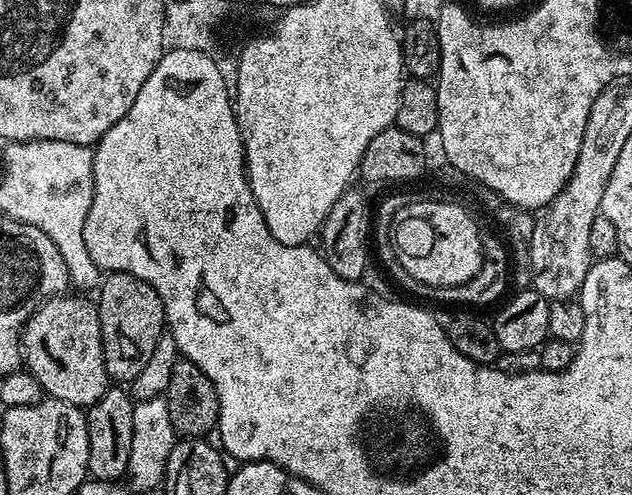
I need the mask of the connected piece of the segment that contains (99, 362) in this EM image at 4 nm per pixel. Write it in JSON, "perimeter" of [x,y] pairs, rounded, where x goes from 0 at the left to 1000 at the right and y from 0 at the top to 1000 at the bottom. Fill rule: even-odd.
{"perimeter":[[[98,592],[70,606],[46,638],[33,663],[33,713],[38,739],[65,774],[66,792],[79,806],[92,806],[130,826],[139,826],[171,790],[176,768],[166,743],[166,715],[160,687],[160,651],[153,638],[153,614],[128,592]]]}

